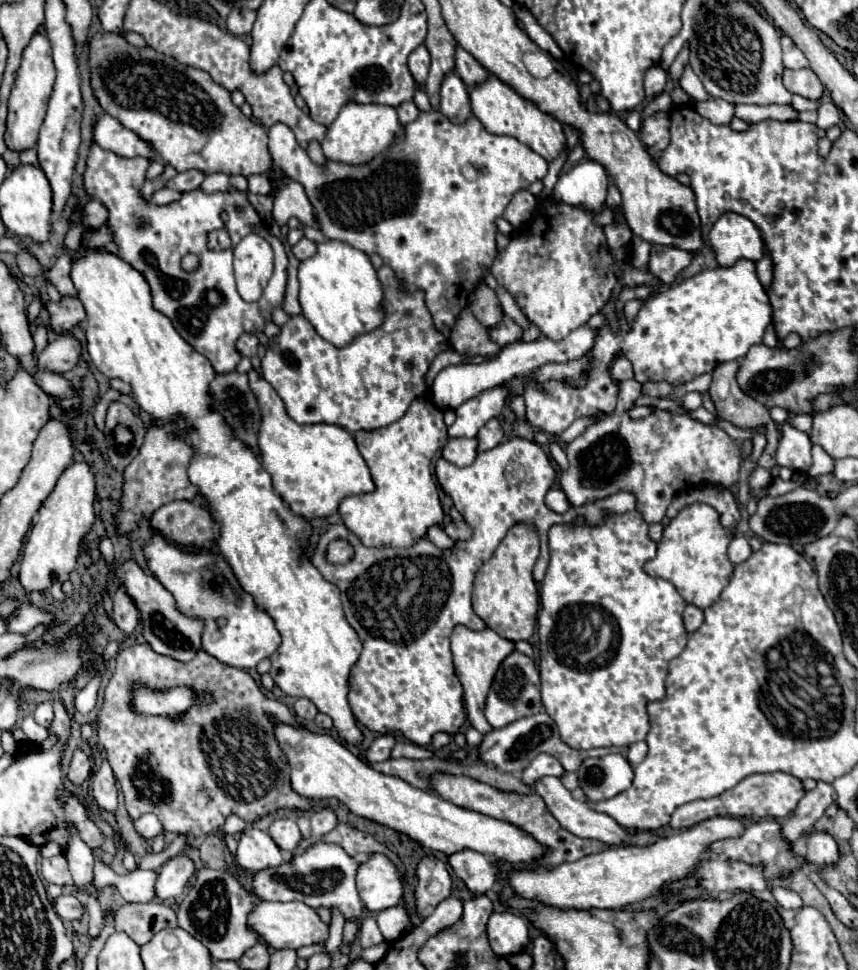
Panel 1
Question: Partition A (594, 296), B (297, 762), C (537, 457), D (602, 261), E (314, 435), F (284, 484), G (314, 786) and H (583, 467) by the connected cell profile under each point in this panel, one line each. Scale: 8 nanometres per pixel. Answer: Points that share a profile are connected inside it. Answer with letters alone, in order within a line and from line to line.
A D
B G
C
E F
H

